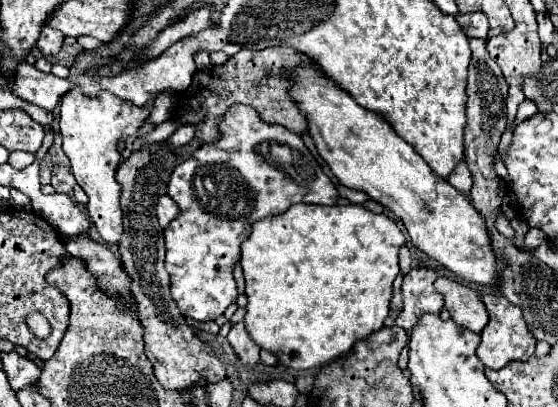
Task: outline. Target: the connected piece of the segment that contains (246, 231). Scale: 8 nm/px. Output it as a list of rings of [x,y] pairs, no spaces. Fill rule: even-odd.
[[[233,104],[233,106],[225,112],[225,116],[221,118],[219,130],[221,130],[221,132],[219,132],[219,140],[217,140],[217,142],[199,146],[199,148],[191,154],[189,160],[181,162],[181,164],[173,170],[171,180],[169,180],[169,190],[167,190],[167,194],[169,194],[169,196],[177,202],[177,206],[179,206],[179,216],[177,216],[177,218],[165,228],[165,232],[163,232],[163,234],[165,234],[165,246],[167,246],[165,268],[167,268],[169,276],[171,276],[171,294],[173,294],[173,300],[177,302],[179,310],[181,310],[185,316],[189,316],[189,318],[193,318],[193,320],[197,320],[197,322],[209,322],[209,320],[215,320],[217,316],[221,316],[221,314],[225,312],[225,308],[227,308],[229,304],[233,304],[233,302],[237,300],[237,284],[235,284],[235,278],[233,278],[231,272],[233,272],[235,262],[239,260],[239,246],[241,246],[241,242],[251,234],[253,222],[257,222],[257,220],[261,220],[261,218],[265,218],[265,216],[271,216],[271,214],[281,214],[281,212],[285,212],[291,204],[297,204],[297,202],[333,206],[333,204],[337,202],[337,198],[339,198],[333,180],[329,180],[329,178],[323,174],[321,166],[317,164],[317,160],[313,158],[313,154],[307,150],[307,146],[303,144],[301,136],[295,134],[295,132],[291,132],[291,130],[287,130],[285,126],[263,122],[263,120],[259,118],[259,114],[257,114],[255,108],[245,106],[245,104]],[[275,146],[285,146],[285,156],[281,154],[281,150],[277,152]]]

